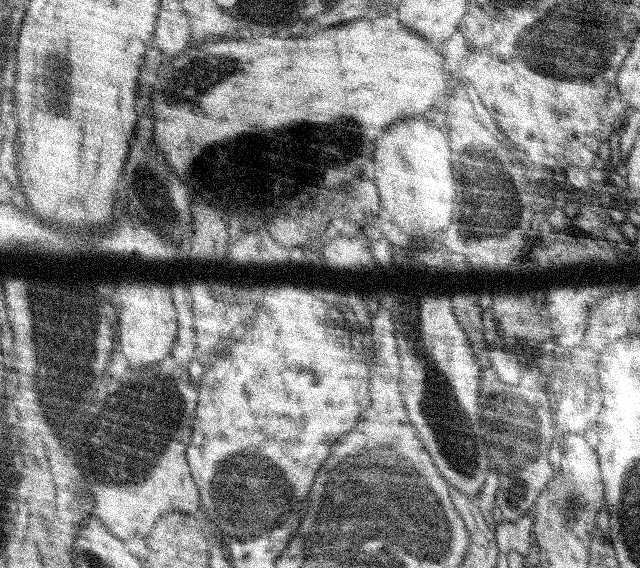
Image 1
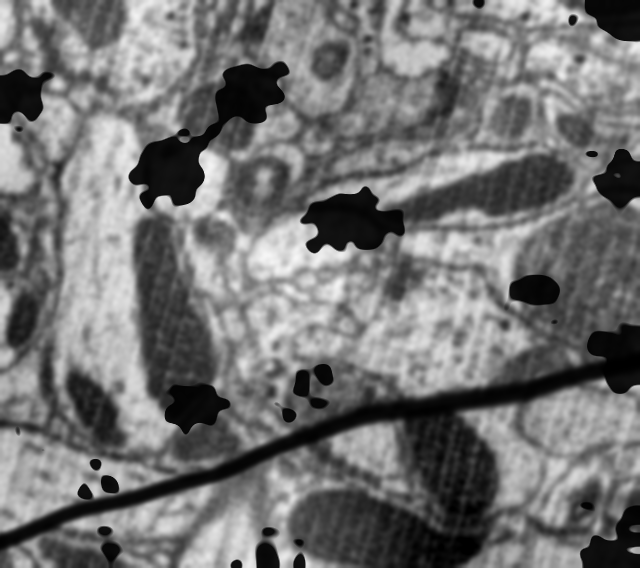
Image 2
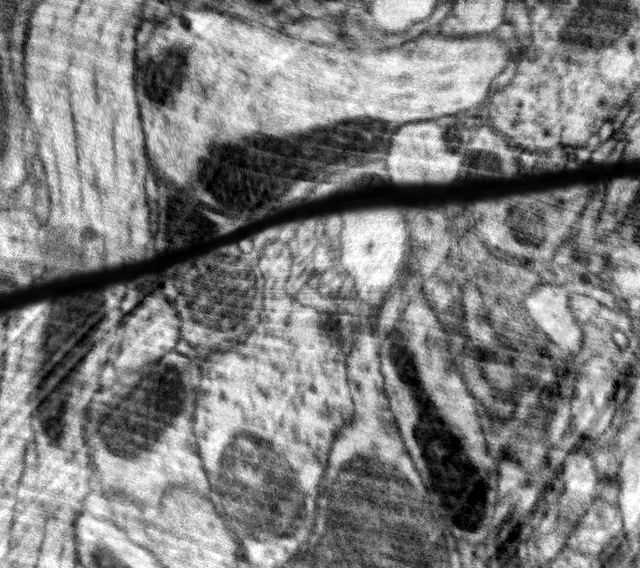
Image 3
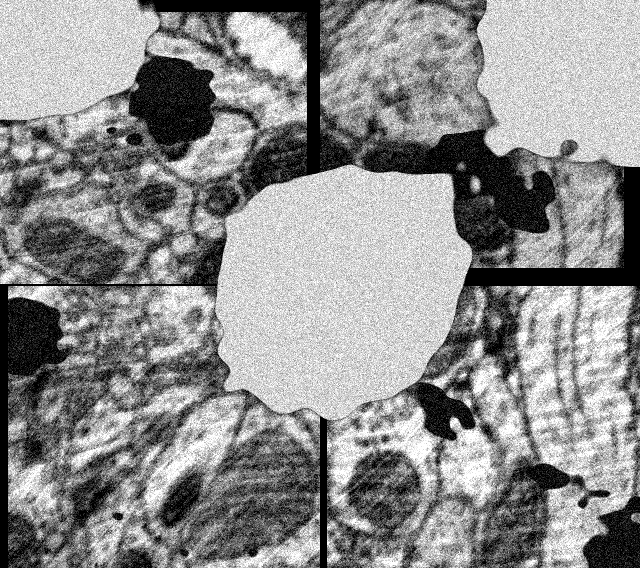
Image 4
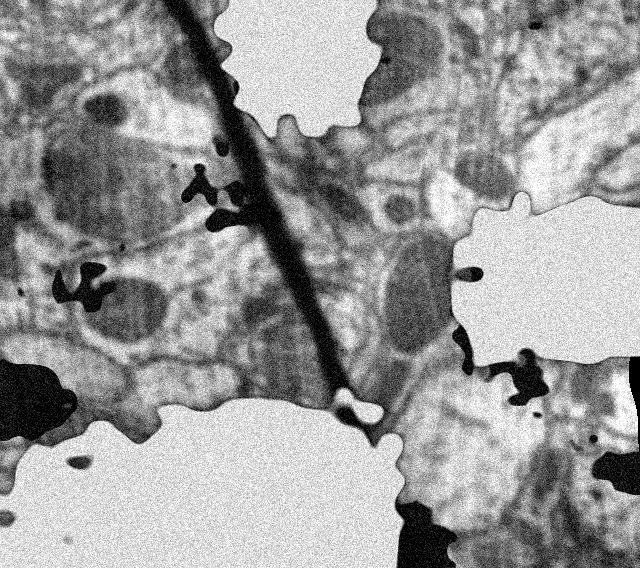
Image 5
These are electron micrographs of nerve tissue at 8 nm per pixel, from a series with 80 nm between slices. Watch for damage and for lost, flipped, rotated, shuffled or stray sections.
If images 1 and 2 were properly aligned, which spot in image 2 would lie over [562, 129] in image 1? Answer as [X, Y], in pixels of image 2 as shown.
[167, 24]

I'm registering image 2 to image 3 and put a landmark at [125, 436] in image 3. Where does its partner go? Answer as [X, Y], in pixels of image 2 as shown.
[472, 472]

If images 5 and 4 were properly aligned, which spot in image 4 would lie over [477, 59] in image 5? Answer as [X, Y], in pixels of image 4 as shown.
[44, 172]

